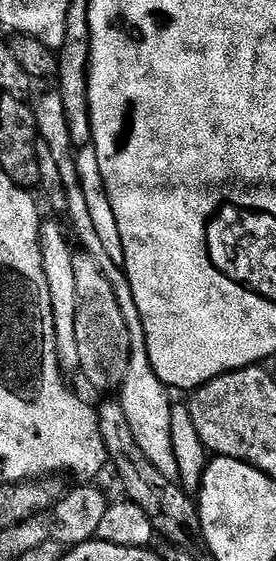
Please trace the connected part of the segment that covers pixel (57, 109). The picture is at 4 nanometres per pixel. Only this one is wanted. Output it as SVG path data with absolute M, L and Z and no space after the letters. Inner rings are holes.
M48 87L40 98L34 101L36 110L36 126L40 132L40 140L45 141L54 154L54 163L62 174L62 184L66 186L66 199L68 211L67 224L80 236L83 250L98 263L98 267L110 279L110 287L114 287L114 295L118 295L118 307L122 307L122 315L126 315L126 327L130 331L130 371L126 371L126 379L118 390L118 400L122 411L126 411L126 419L130 422L130 431L134 433L134 439L138 447L142 447L142 455L158 467L161 475L166 479L176 481L179 475L177 456L174 455L173 440L171 438L171 409L174 404L173 394L168 386L158 379L154 367L150 363L150 355L146 347L146 331L142 327L142 315L138 315L138 307L134 303L134 291L130 291L130 279L124 274L124 266L119 261L110 259L106 255L102 242L98 239L97 230L94 227L93 218L90 216L89 204L86 203L85 192L82 189L82 180L79 179L78 163L76 162L77 148L70 139L70 126L66 123L66 111L62 104L62 95L59 88Z

